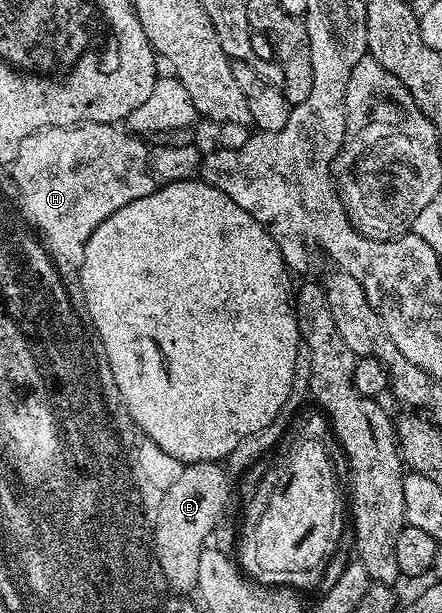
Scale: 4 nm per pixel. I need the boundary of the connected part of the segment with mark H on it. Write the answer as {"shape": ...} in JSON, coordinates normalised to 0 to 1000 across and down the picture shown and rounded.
{"shape":[[[244,199],[104,206],[61,222],[48,238],[57,269],[41,289],[54,339],[90,369],[93,390],[140,450],[181,442],[197,392],[242,352],[351,307],[337,276],[339,240],[274,210]]]}

